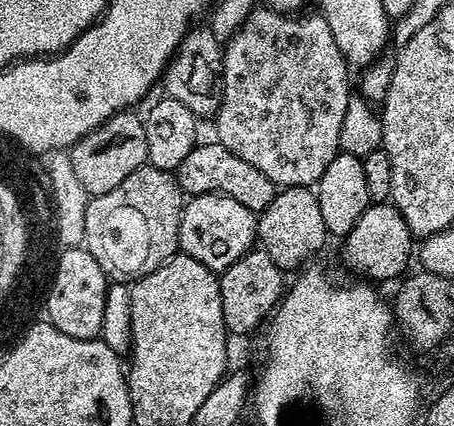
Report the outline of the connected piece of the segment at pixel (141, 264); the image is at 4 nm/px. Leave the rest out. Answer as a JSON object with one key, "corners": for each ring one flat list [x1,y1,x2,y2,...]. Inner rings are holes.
{"corners":[[147,162,132,170,116,190,89,197,84,216,84,247,96,262,100,262,111,281,133,285,179,251,178,231,183,203,184,193,175,173,154,168]]}

